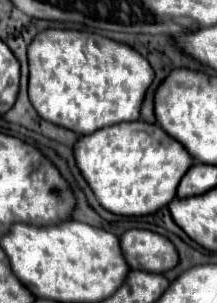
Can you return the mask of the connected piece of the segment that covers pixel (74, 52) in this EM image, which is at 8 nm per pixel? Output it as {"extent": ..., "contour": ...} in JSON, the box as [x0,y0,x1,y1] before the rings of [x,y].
{"extent":[28,28,154,136],"contour":[[[48,28],[38,32],[28,46],[28,64],[28,94],[36,112],[80,136],[118,122],[138,120],[142,98],[154,78],[148,60],[128,44],[78,30]]]}

